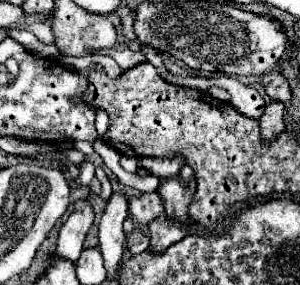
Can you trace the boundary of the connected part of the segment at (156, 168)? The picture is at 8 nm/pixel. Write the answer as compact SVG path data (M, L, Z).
M175 157L175 159L137 159L139 161L139 167L147 169L149 173L153 173L155 177L159 179L169 179L169 177L177 177L179 175L179 169L183 167L183 159L181 157Z

